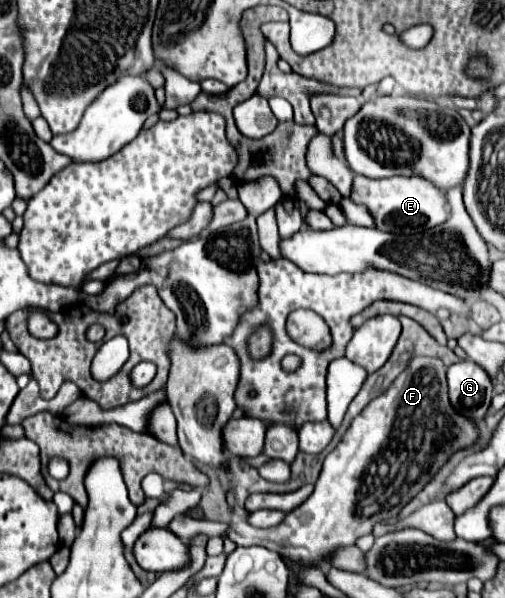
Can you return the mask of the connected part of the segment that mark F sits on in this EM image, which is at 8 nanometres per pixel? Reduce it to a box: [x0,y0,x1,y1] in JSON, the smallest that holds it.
[227,357,479,563]

